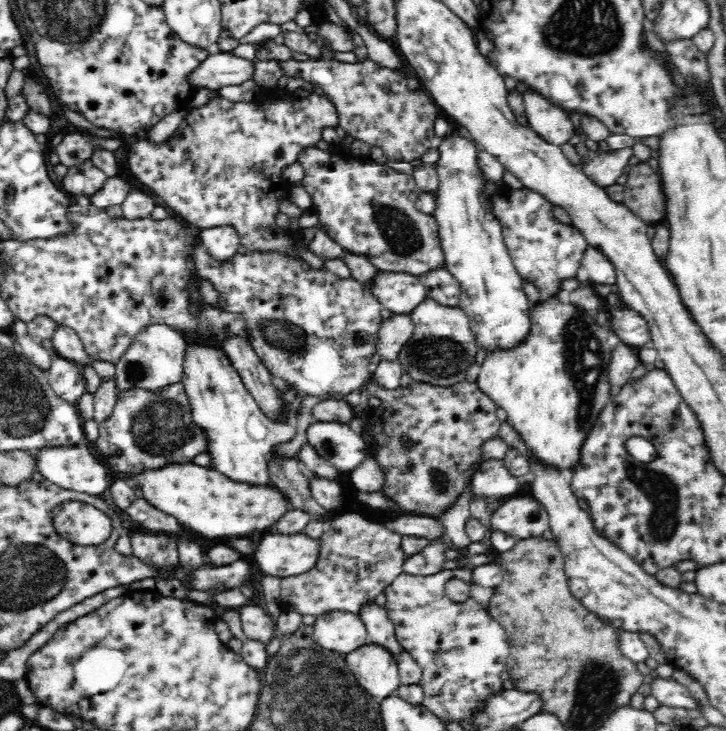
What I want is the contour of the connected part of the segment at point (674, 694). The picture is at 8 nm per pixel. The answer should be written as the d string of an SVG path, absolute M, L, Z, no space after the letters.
M672 677L669 679L653 678L651 681L651 695L664 706L700 710L699 704L692 698L690 691Z

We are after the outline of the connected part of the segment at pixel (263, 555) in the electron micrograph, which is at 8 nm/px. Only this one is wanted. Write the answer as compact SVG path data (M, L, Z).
M266 531L259 538L253 557L256 566L272 577L294 577L308 573L316 567L320 554L319 539L310 538L303 532L279 534Z

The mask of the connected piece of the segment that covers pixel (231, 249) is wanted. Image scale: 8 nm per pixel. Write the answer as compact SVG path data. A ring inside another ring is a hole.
M232 226L202 229L198 237L201 246L217 261L232 258L241 244L240 237Z

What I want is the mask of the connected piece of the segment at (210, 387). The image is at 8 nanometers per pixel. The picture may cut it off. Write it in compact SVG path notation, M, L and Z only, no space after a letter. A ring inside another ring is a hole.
M193 341L187 343L185 356L181 383L192 405L192 419L208 437L206 453L211 458L208 468L218 470L234 481L270 484L267 455L276 444L294 438L295 424L276 423L262 412L224 350Z

